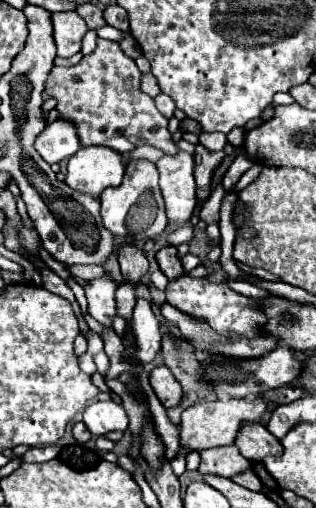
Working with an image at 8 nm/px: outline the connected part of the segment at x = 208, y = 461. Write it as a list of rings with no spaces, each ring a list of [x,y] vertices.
[[[236,444],[232,446],[222,446],[222,448],[208,448],[208,450],[202,450],[200,452],[202,456],[202,462],[200,462],[200,468],[198,472],[200,474],[206,474],[206,472],[212,472],[212,474],[218,474],[218,476],[238,476],[242,472],[248,472],[248,470],[254,470],[252,468],[252,462],[246,460]]]

